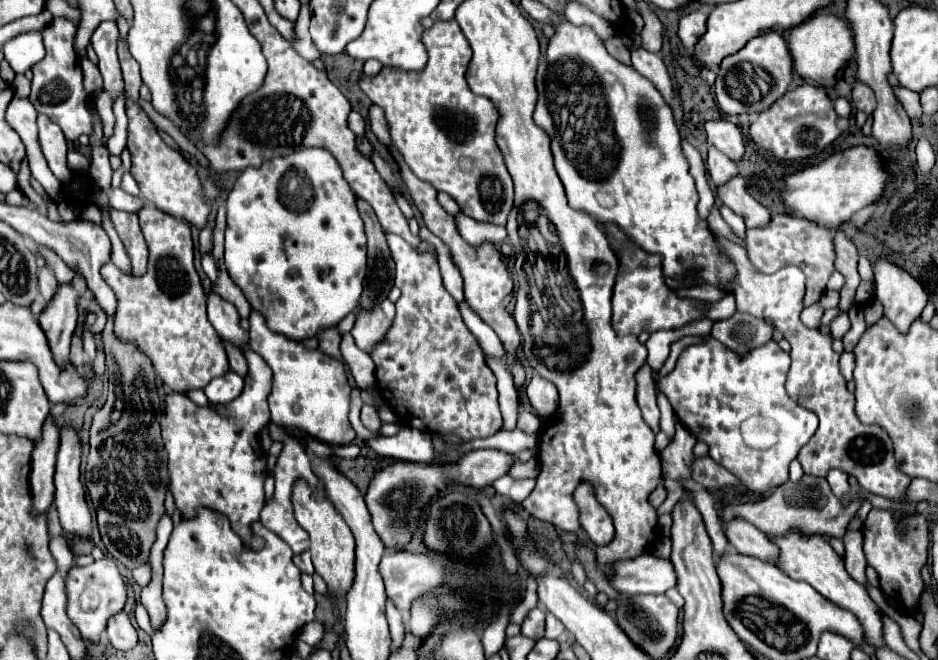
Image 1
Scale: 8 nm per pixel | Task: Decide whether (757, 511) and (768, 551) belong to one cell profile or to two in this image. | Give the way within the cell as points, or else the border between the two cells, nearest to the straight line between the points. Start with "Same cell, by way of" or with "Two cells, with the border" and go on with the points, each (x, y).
Two cells, with the border (724, 525), (740, 518), (745, 520), (745, 522), (750, 522), (770, 538)

